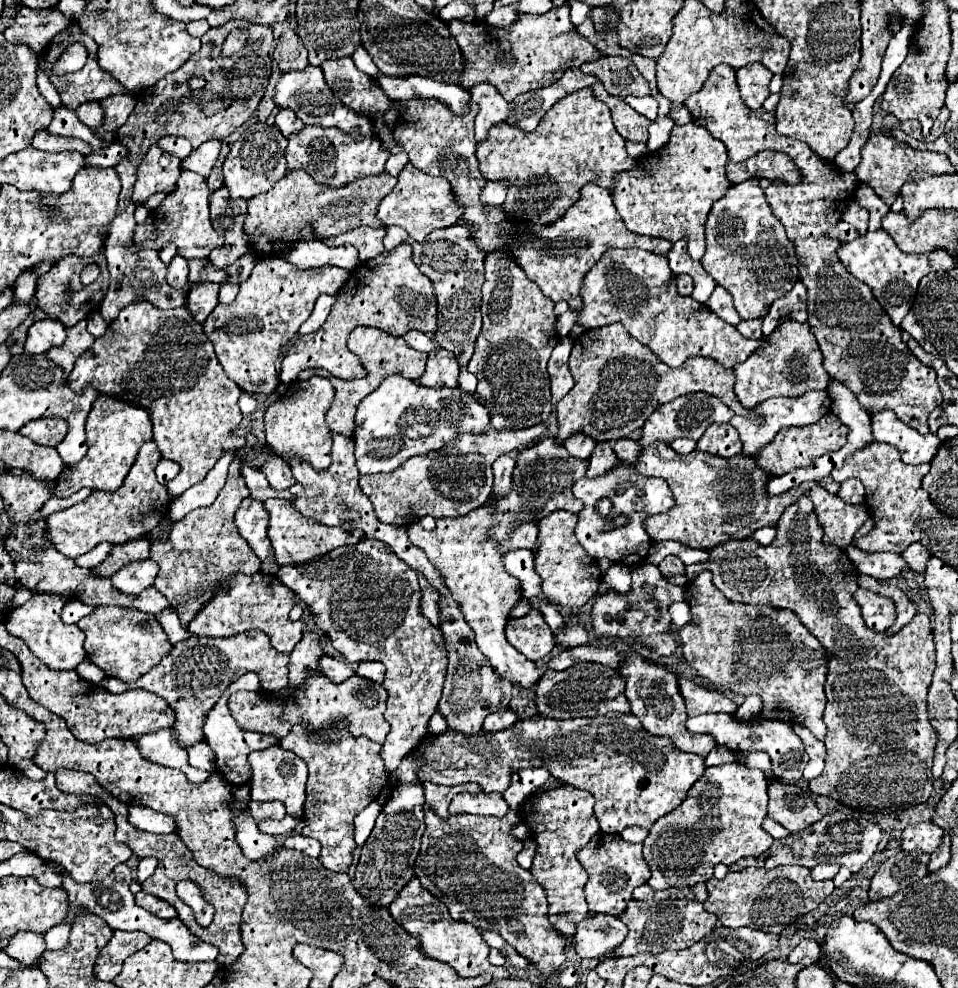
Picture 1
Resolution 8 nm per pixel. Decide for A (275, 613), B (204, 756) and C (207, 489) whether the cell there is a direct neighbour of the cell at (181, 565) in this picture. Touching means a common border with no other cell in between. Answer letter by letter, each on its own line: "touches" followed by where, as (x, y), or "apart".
A: touches (219, 589)
B: apart
C: touches (213, 501)

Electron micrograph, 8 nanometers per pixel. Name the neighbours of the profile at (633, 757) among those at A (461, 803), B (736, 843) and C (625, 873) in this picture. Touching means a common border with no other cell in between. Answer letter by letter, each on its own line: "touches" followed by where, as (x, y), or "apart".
A: touches (492, 792)
B: touches (682, 800)
C: touches (609, 833)

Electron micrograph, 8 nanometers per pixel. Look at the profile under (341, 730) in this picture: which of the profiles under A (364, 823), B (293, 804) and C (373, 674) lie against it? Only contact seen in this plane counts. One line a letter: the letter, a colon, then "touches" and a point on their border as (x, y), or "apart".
A: touches (355, 817)
B: touches (307, 773)
C: apart

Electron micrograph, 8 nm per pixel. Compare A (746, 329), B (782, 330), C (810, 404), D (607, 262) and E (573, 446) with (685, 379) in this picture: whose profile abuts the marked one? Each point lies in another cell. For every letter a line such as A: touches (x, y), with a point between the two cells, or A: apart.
A: apart
B: touches (734, 391)
C: touches (742, 414)
D: touches (655, 353)
E: touches (580, 431)

